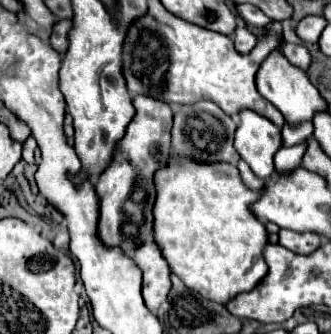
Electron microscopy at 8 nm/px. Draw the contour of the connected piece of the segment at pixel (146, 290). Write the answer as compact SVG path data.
M147 242L135 250L133 262L143 272L143 300L145 306L155 314L157 308L167 300L167 294L171 290L169 280L169 264L165 262L159 246L155 242Z

